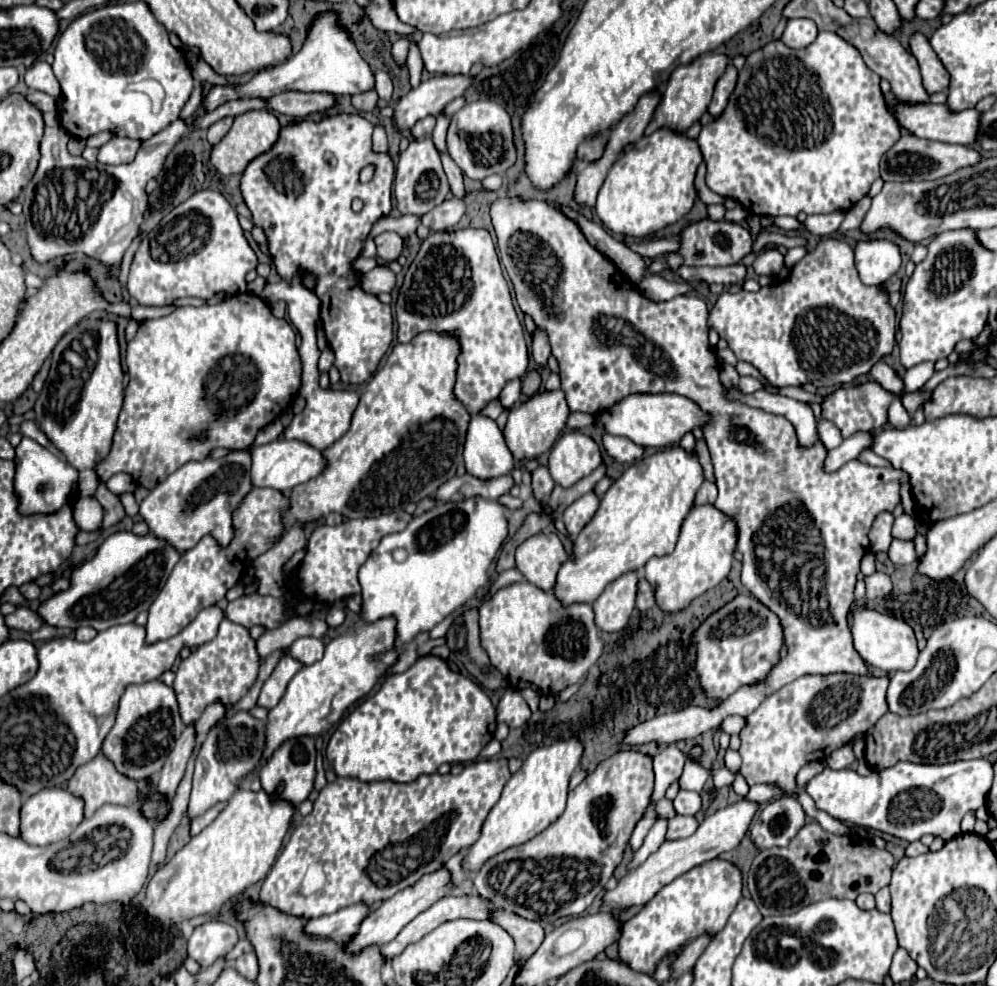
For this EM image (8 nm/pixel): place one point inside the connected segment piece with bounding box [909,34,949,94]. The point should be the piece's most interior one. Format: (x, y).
(935, 78)

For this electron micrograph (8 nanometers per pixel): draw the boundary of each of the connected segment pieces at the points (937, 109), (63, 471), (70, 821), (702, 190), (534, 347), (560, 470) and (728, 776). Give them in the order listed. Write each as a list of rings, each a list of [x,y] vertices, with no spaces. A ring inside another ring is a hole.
[[[897,104],[897,114],[895,118],[899,120],[901,126],[905,126],[909,132],[913,132],[919,138],[927,140],[939,140],[947,144],[973,144],[979,134],[979,122],[981,122],[981,112],[975,108],[953,112],[945,104]]]
[[[23,438],[21,444],[15,448],[15,478],[13,488],[17,496],[17,510],[23,516],[33,514],[53,514],[61,506],[65,506],[71,498],[71,494],[77,488],[77,470],[67,464],[63,458],[59,458],[49,448],[37,444],[31,438]]]
[[[45,788],[45,792],[37,792],[37,796],[29,796],[21,806],[21,824],[19,836],[27,844],[47,846],[57,840],[65,840],[83,820],[83,804],[71,792],[63,788]]]
[[[701,162],[701,166],[697,168],[697,174],[695,174],[695,190],[697,190],[697,196],[701,198],[701,202],[705,204],[721,204],[723,198],[717,196],[715,192],[711,192],[705,184],[705,162]]]
[[[535,330],[533,344],[531,344],[531,356],[539,368],[547,366],[547,360],[551,356],[551,348],[549,348],[549,340],[547,340],[545,332],[541,332],[541,330]]]
[[[569,432],[557,440],[549,454],[549,474],[555,484],[569,488],[589,476],[601,464],[599,446],[581,432]]]
[[[726,767],[721,768],[717,771],[710,771],[713,776],[713,782],[717,789],[723,786],[731,786],[735,780],[735,774],[729,771]]]

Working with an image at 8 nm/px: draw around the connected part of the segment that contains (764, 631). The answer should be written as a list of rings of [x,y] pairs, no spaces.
[[[741,594],[701,624],[693,636],[693,644],[697,644],[697,672],[701,686],[707,696],[725,700],[725,696],[741,688],[741,684],[763,680],[769,668],[779,662],[779,650],[783,646],[781,624],[759,600]]]

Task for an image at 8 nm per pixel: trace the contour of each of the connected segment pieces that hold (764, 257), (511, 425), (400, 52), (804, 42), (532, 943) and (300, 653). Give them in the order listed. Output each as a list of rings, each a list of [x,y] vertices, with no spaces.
[[[767,250],[765,254],[761,254],[755,264],[753,264],[755,272],[759,276],[775,276],[779,274],[783,268],[785,268],[785,262],[783,262],[783,254],[779,250]]]
[[[561,390],[539,392],[537,396],[529,398],[521,406],[513,408],[509,414],[509,420],[503,428],[503,438],[505,438],[507,448],[513,454],[513,460],[515,462],[533,460],[533,458],[541,456],[543,452],[547,452],[555,444],[561,428],[567,422],[567,416],[569,416],[569,408],[565,404],[565,394]]]
[[[401,37],[392,46],[391,54],[393,59],[398,66],[401,66],[401,68],[406,64],[409,44],[410,42],[407,38]]]
[[[809,18],[787,20],[787,26],[785,26],[783,36],[781,36],[781,40],[783,40],[789,48],[805,48],[805,46],[809,46],[815,38],[817,38],[817,26],[815,26],[815,22],[809,20]]]
[[[493,910],[489,920],[493,920],[495,924],[499,924],[501,928],[505,928],[509,932],[509,936],[515,940],[517,954],[521,954],[521,956],[531,956],[539,948],[543,936],[545,936],[541,922],[525,920],[517,914],[509,914],[505,910],[501,910],[501,912]]]
[[[299,638],[299,640],[295,640],[295,642],[291,644],[289,654],[291,654],[295,660],[299,660],[301,664],[309,666],[309,664],[321,660],[323,648],[325,648],[325,646],[323,646],[323,642],[321,642],[319,638]]]

